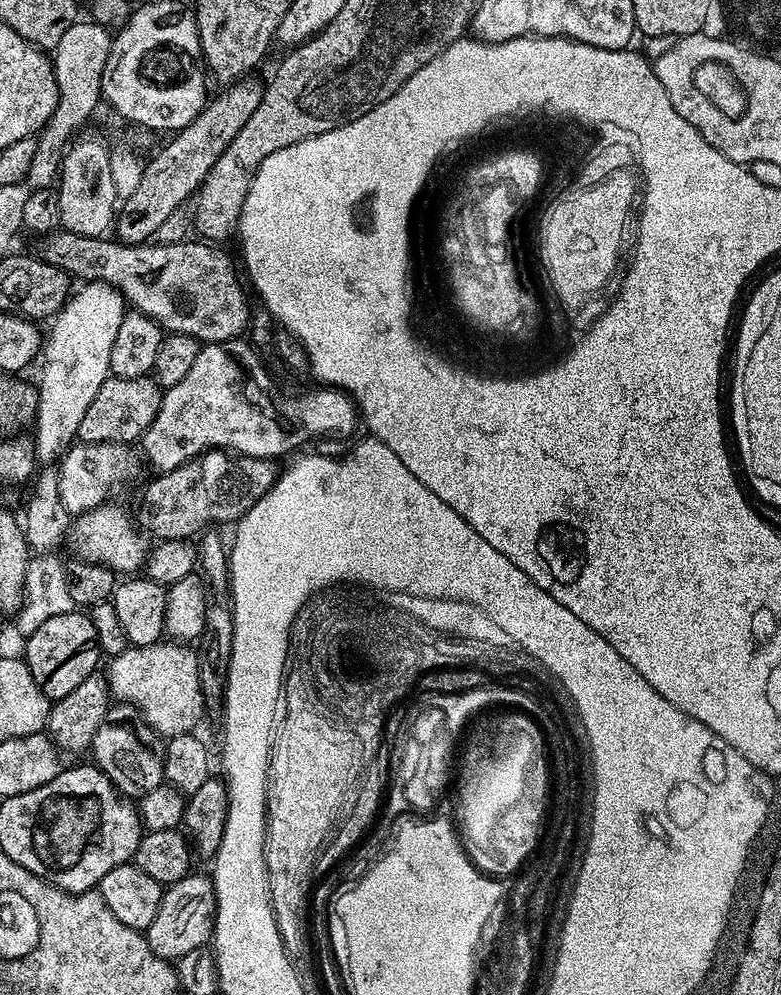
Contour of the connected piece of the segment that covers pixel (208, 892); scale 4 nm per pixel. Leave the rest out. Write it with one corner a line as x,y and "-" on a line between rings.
189,874
164,888
158,914
146,929
146,939
153,955
160,960
175,962
186,954
201,951
211,941
212,925
216,917
216,895
207,875

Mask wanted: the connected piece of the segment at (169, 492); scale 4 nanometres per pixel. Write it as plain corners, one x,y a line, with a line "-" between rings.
209,450
196,459
189,460
181,468
159,473
155,477
157,480
150,481
144,488
144,501
140,504
140,520
138,516
139,527
144,530
152,527
153,534
157,536
155,539
161,542
188,540
203,533
209,526
220,526
216,524
235,525
272,489
272,483
278,475
278,468
275,468
272,460
258,460
253,456
243,459
235,460
232,454
224,450

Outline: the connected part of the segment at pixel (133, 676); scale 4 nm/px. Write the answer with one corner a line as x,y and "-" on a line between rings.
161,642
142,646
128,647
125,652
107,661
106,679
109,693
116,696
121,705
131,706
142,715
157,737
171,738
187,736
197,731
200,719
204,716
206,701
200,691
200,671
196,653
187,643

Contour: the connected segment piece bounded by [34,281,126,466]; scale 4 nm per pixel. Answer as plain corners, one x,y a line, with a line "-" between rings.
89,281
81,288
83,289
80,292
75,291
69,297
67,303
53,317
54,324
49,334
47,332
42,348
42,360
45,362
42,366
42,376
38,379
39,406
34,421
36,461
42,466
57,463
77,439
78,426
81,425
87,407
94,402
98,390
109,379
110,353
126,311
126,301
116,288
100,281

